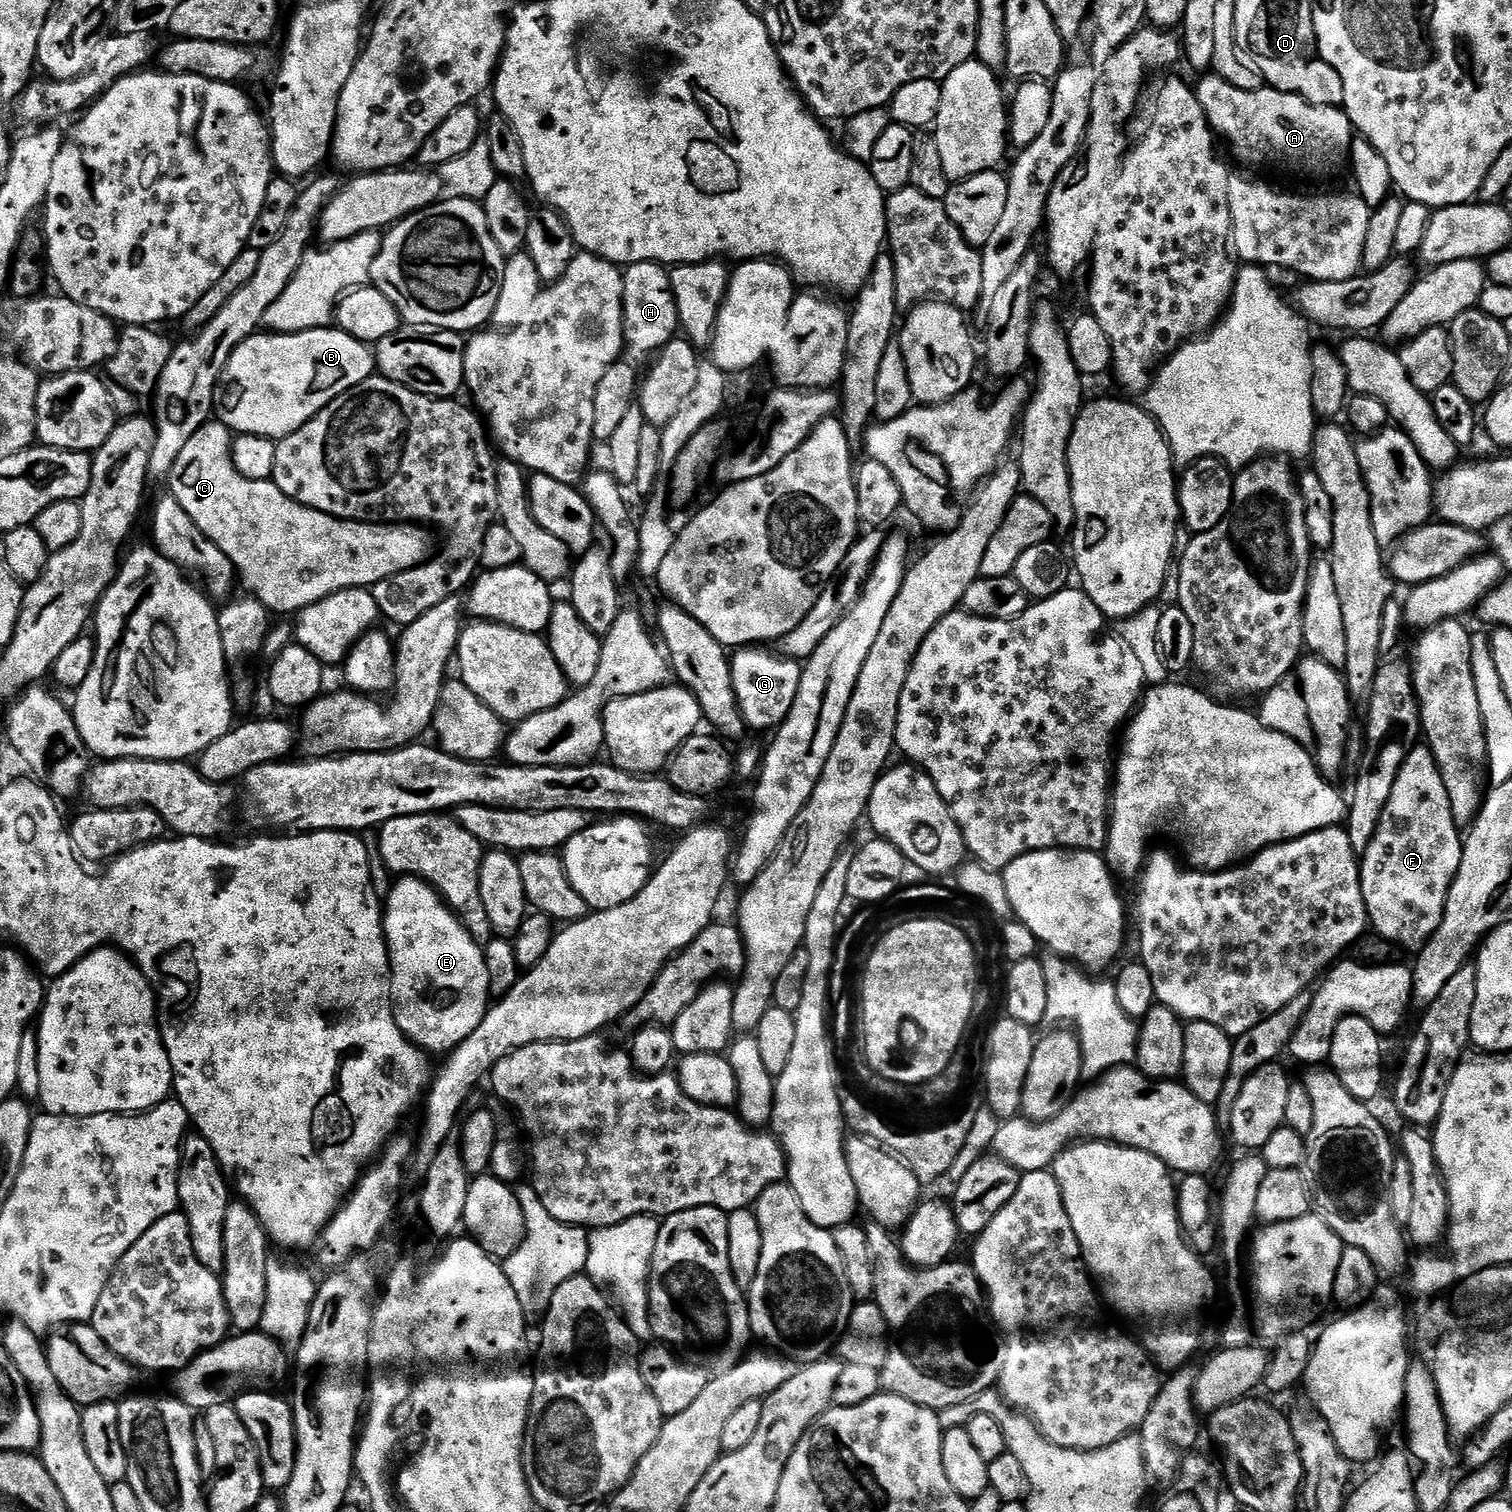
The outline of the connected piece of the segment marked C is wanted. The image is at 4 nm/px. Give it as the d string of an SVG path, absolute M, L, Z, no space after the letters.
M219 422L201 426L198 434L186 442L186 447L166 477L172 483L170 495L190 514L194 524L206 538L224 553L235 568L239 583L244 583L249 593L267 606L269 613L281 612L288 618L299 614L306 606L322 602L336 592L351 588L371 589L373 585L402 571L423 564L433 555L434 545L423 527L415 523L360 523L339 520L325 512L302 506L292 500L271 480L251 480L234 466L232 457L233 433Z

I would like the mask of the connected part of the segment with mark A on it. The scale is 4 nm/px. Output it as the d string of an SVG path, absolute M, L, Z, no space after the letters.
M1215 74L1201 76L1204 77L1194 84L1198 102L1202 102L1202 110L1208 115L1208 124L1213 133L1232 147L1238 159L1249 160L1252 164L1289 164L1304 172L1332 172L1343 160L1345 163L1349 159L1354 129L1343 107L1314 106L1306 103L1295 91L1279 92L1271 86L1247 92L1238 90L1238 86L1230 86L1230 82Z

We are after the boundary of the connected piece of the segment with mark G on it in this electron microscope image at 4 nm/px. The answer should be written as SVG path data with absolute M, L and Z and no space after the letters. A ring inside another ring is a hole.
M748 646L731 657L734 692L741 718L749 729L757 728L764 732L779 728L780 723L790 714L794 698L800 685L801 665L787 659L775 651L763 652L763 647ZM736 656L736 657L735 657Z

